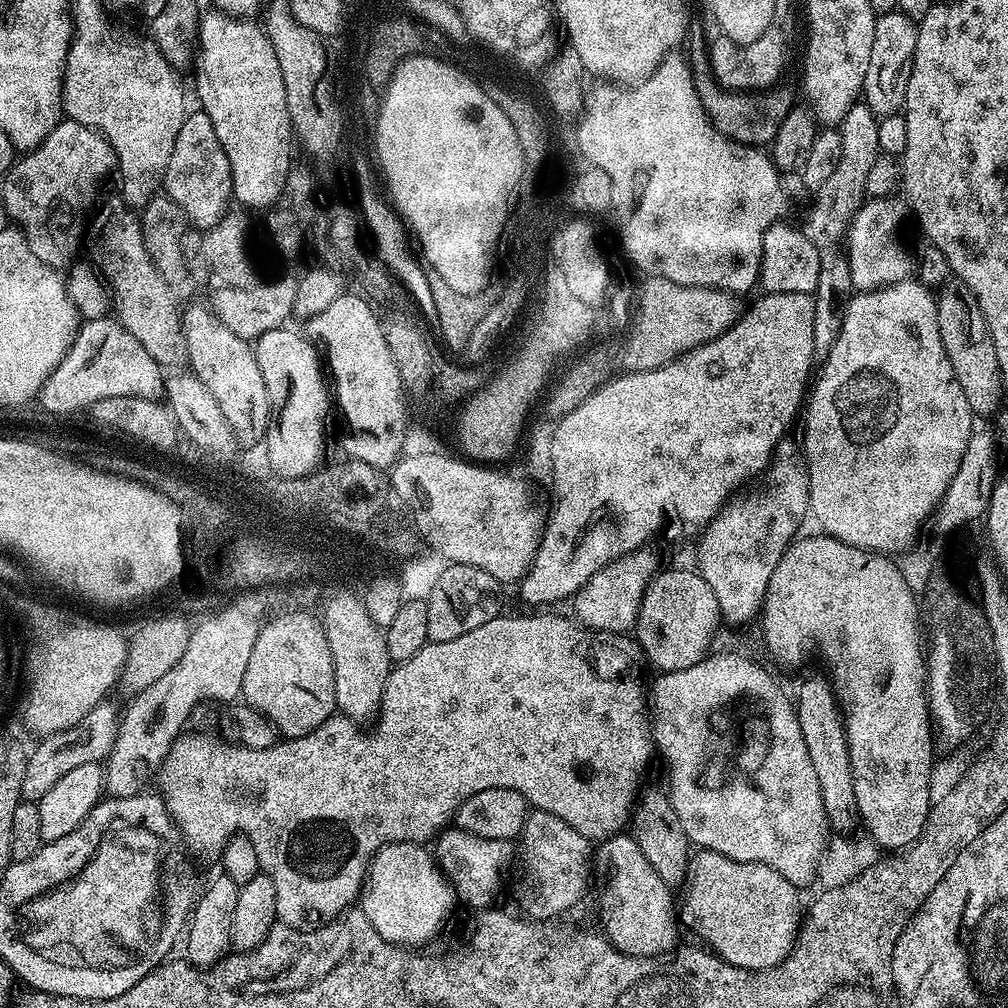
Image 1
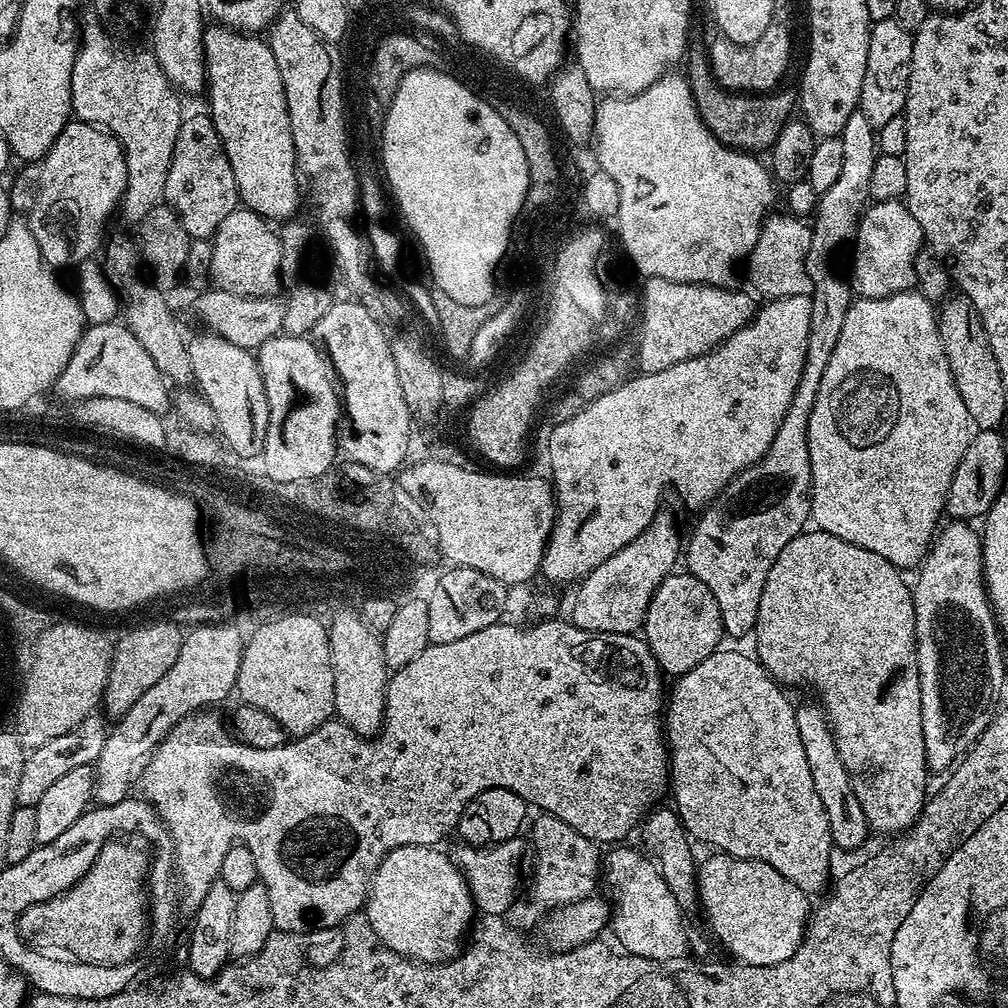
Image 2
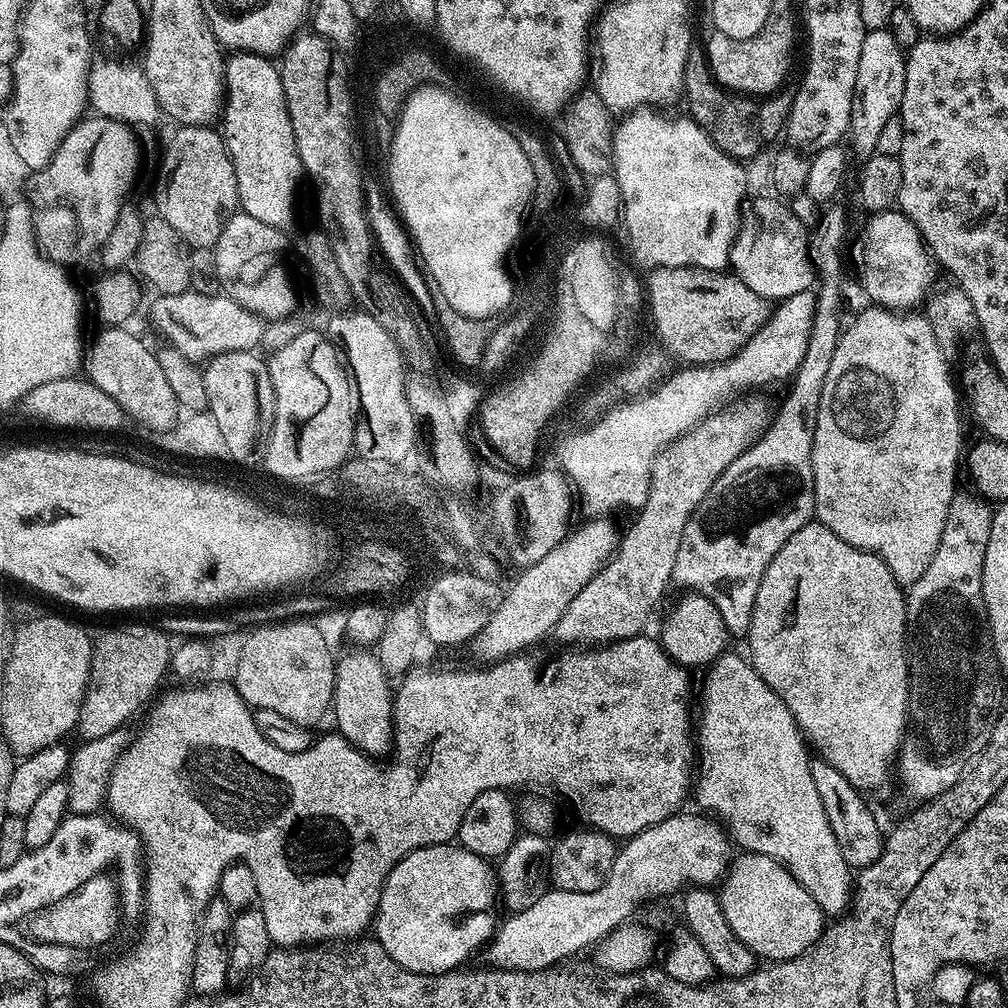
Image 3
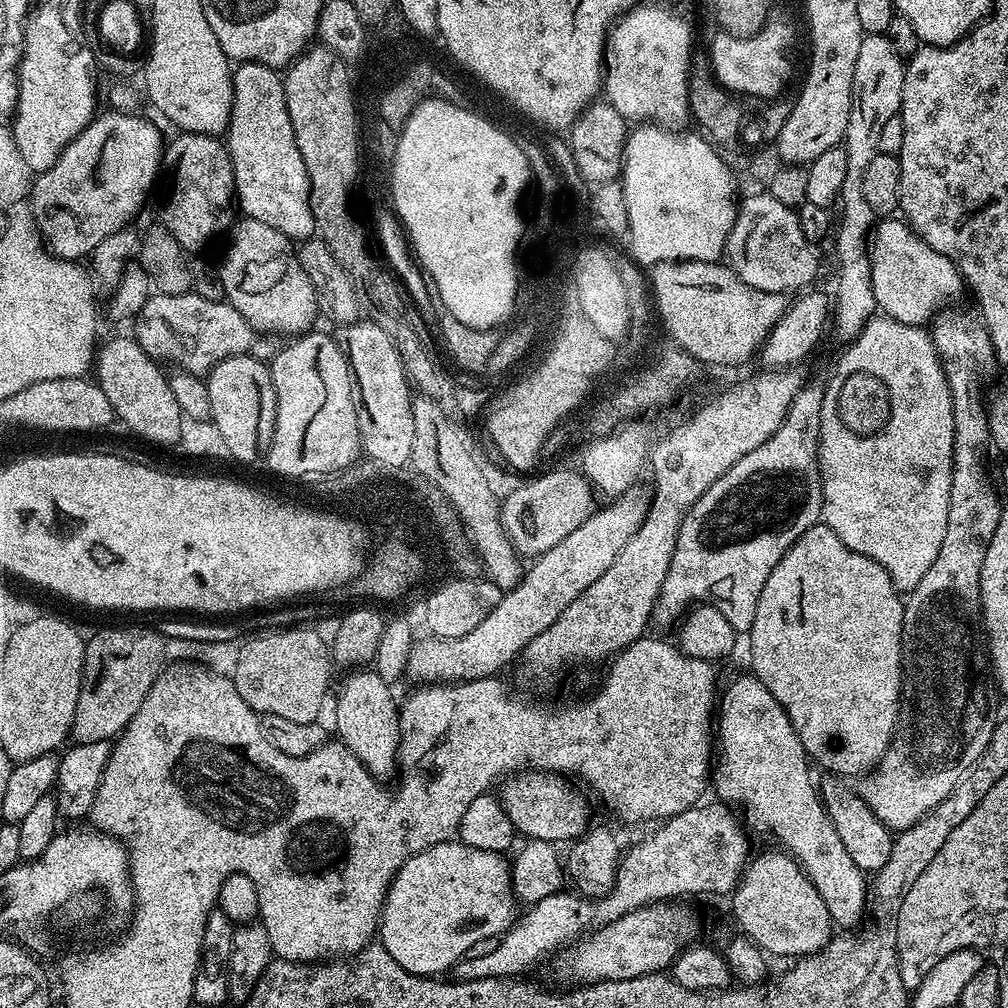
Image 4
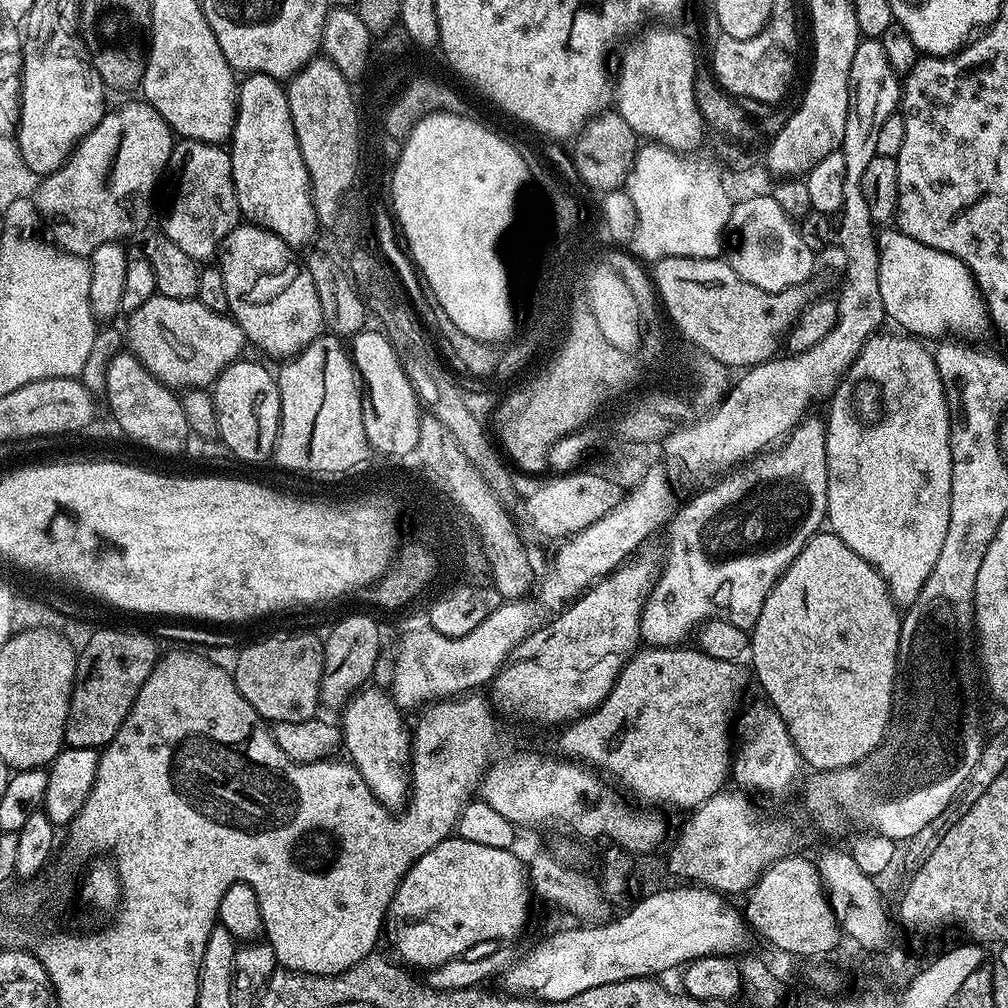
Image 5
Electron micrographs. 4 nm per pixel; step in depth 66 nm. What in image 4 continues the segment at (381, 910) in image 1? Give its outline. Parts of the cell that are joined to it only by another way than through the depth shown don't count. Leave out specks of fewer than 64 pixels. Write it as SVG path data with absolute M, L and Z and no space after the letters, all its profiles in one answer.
M456 838L430 846L409 858L392 879L388 896L384 899L384 911L380 914L378 940L390 958L410 974L436 978L447 973L444 972L447 968L448 971L455 969L457 962L465 959L479 940L487 936L503 937L512 927L518 909L512 891L512 870L509 861L504 859L501 853L466 846Z

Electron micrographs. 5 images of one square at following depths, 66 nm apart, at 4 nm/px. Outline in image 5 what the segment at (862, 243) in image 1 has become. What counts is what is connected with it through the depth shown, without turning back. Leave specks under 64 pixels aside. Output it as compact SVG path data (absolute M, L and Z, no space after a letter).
M891 230L882 236L880 248L880 265L878 266L878 290L882 294L882 306L884 315L889 321L897 324L897 329L911 334L916 338L924 336L940 336L936 338L948 338L953 332L956 338L972 338L968 336L980 336L987 328L990 328L990 313L983 296L980 295L980 287L976 285L976 277L958 258L946 254L942 250L934 250L914 238L910 238L904 232Z

